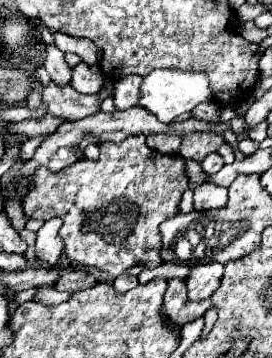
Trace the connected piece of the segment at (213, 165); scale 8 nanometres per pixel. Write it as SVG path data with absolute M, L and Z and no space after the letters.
M210 153L210 155L206 155L206 159L202 161L202 169L204 169L208 175L214 175L216 171L220 171L222 165L224 165L224 161L222 161L222 157L220 157L218 153Z

